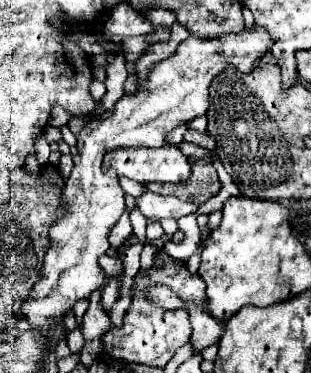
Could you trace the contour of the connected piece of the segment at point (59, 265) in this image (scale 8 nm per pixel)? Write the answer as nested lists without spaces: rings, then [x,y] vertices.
[[[256,25],[252,29],[240,31],[238,35],[222,35],[218,39],[200,39],[196,35],[190,35],[186,41],[182,41],[178,45],[174,55],[170,55],[168,59],[158,61],[150,67],[148,77],[144,79],[144,83],[138,83],[136,93],[132,93],[132,95],[124,93],[112,111],[106,111],[100,117],[92,117],[86,123],[86,127],[78,135],[78,157],[74,157],[72,175],[66,179],[66,187],[64,187],[64,203],[68,205],[68,213],[50,227],[52,247],[46,253],[42,277],[30,293],[30,301],[22,307],[22,313],[26,315],[26,319],[30,321],[30,325],[34,329],[42,327],[46,331],[44,335],[48,335],[48,327],[54,321],[60,321],[64,317],[64,313],[68,309],[72,309],[76,299],[90,297],[90,293],[104,283],[104,269],[100,267],[98,257],[110,249],[108,231],[114,227],[114,223],[124,213],[124,191],[120,189],[118,175],[116,172],[112,172],[112,169],[107,171],[102,169],[102,157],[104,157],[106,149],[108,147],[162,147],[166,143],[166,133],[170,129],[174,129],[178,123],[190,121],[190,119],[206,113],[208,85],[210,85],[212,77],[216,77],[226,65],[234,65],[242,73],[248,73],[262,59],[268,43],[270,43],[268,31],[264,31],[264,27],[256,27]]]

